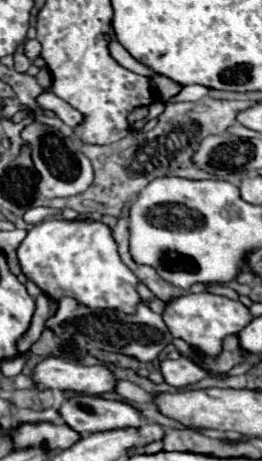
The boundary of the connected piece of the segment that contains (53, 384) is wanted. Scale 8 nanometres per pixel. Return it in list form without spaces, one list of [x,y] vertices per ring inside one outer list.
[[[53,357],[41,360],[31,374],[39,390],[71,390],[103,394],[113,390],[113,376],[105,366],[86,366],[78,361]]]

